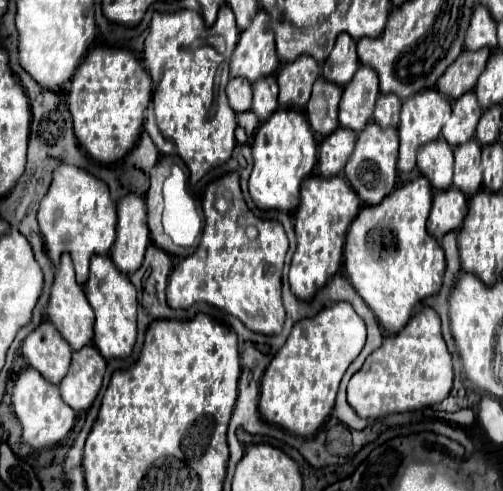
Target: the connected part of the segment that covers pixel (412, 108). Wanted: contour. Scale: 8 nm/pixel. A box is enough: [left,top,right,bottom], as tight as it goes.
[398,90,450,172]

